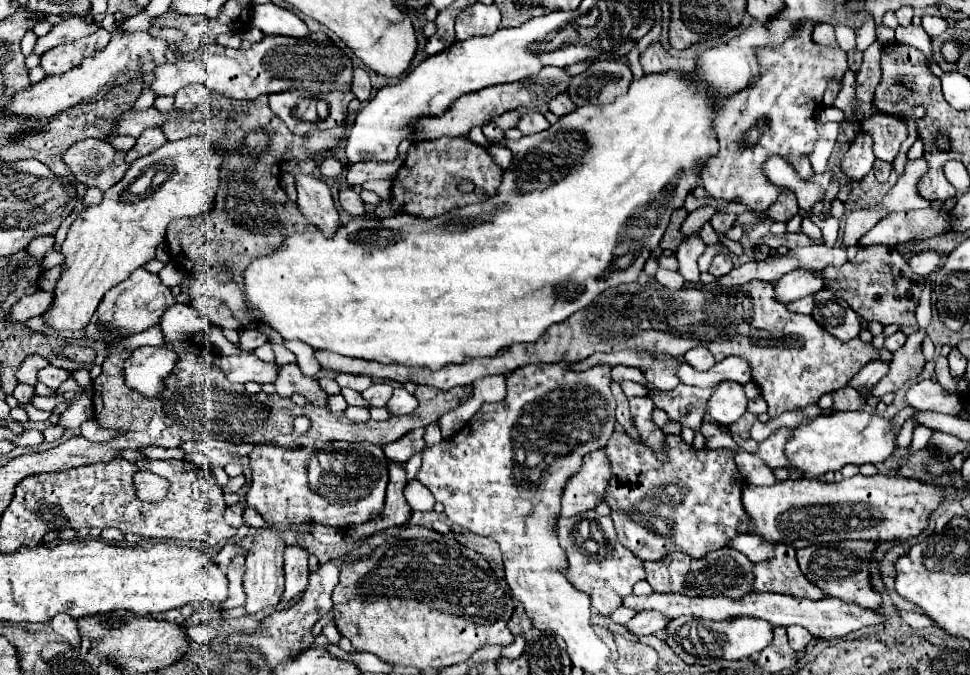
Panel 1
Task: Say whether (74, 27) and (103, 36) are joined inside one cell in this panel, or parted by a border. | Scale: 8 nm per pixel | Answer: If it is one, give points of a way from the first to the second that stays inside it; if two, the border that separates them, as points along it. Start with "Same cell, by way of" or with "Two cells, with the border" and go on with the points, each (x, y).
Two cells, with the border (40, 57), (45, 52), (51, 50), (51, 48), (56, 48), (61, 44), (74, 42), (75, 40), (83, 39), (85, 36), (92, 35), (100, 27)

